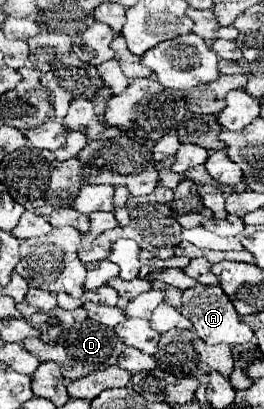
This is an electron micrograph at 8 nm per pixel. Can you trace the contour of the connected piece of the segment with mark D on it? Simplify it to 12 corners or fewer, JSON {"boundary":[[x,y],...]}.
{"boundary":[[85,320],[27,352],[57,362],[67,380],[117,362],[113,328]]}

